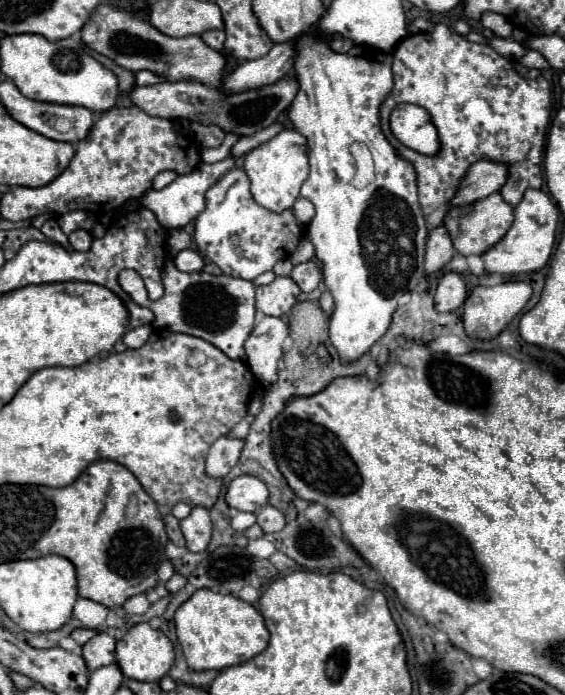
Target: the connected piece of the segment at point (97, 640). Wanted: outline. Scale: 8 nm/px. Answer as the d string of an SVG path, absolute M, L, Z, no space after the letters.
M99 633L83 645L83 659L89 671L115 663L115 639L107 633Z

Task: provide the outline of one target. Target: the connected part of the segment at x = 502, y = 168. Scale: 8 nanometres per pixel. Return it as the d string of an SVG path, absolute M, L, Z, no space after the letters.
M479 161L475 163L467 177L461 181L457 195L451 199L451 205L465 205L473 203L477 199L485 199L491 193L501 191L503 183L507 181L509 167L505 163L495 163L495 161Z

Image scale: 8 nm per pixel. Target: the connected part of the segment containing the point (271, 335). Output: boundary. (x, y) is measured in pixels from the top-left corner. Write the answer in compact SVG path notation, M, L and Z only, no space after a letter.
M263 317L245 341L247 363L253 375L263 383L277 383L279 359L283 359L283 352L290 350L293 343L283 317Z

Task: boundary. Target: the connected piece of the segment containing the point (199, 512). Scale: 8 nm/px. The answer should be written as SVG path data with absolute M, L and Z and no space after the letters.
M193 507L191 515L181 521L181 531L189 551L205 551L211 541L211 519L205 507Z

